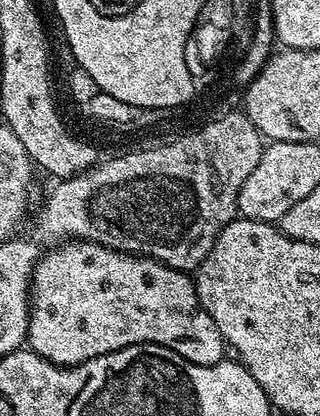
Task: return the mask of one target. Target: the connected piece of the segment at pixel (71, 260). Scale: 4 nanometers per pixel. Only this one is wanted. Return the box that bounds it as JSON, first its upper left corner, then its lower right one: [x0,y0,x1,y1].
[26,239,214,365]

